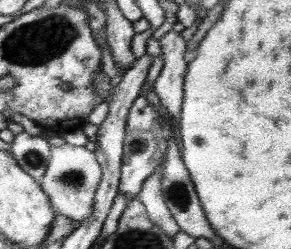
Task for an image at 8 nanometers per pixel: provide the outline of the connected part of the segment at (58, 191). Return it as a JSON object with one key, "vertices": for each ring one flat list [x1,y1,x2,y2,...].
{"vertices":[[65,141,50,142,50,162,48,171,43,175,40,188,46,193,49,202,60,215,69,217,71,226,77,228,93,214,94,194,102,178,102,168,92,151,85,147,76,147]]}

